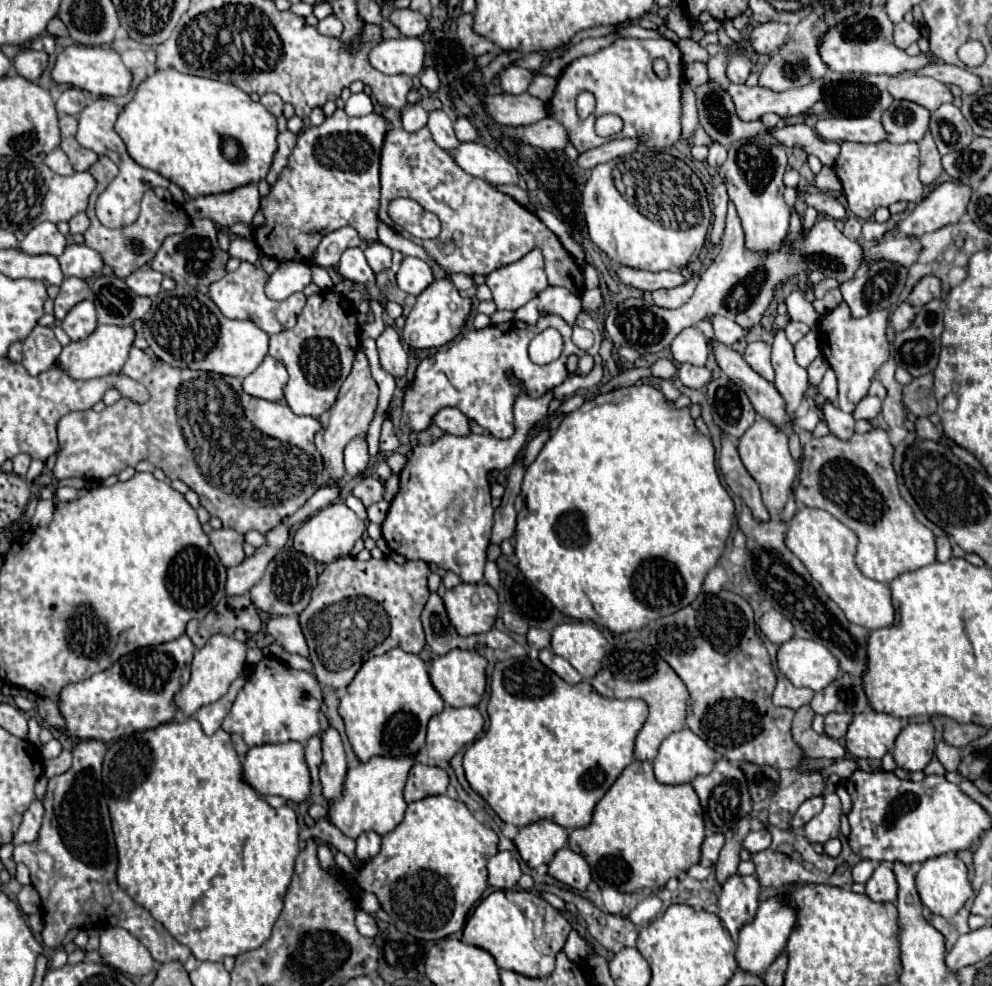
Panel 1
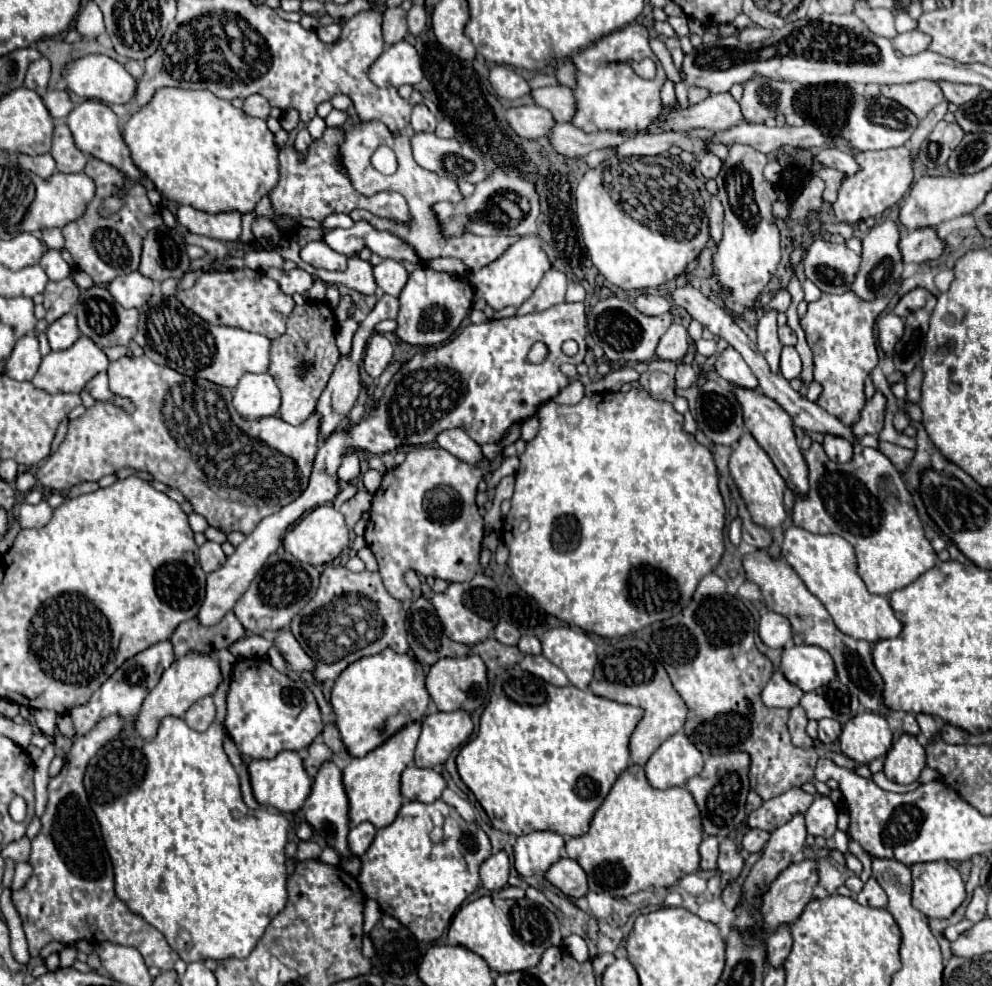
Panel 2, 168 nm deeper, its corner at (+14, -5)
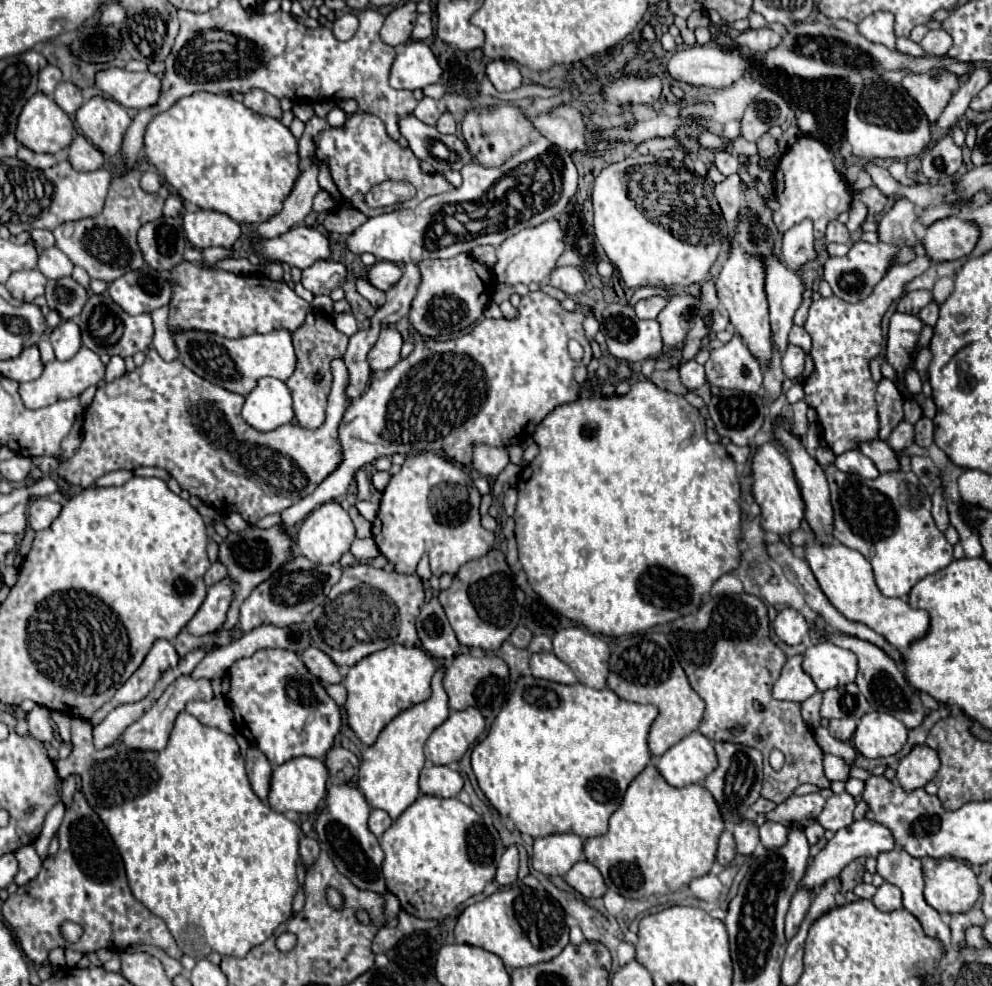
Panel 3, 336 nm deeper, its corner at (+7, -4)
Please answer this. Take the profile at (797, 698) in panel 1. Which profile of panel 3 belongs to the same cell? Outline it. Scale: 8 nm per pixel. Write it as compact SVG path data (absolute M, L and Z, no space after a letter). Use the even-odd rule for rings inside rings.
M803 654L789 658L783 666L779 680L773 686L773 696L777 700L791 700L791 702L805 702L813 692L817 692L815 682L807 672L801 668Z

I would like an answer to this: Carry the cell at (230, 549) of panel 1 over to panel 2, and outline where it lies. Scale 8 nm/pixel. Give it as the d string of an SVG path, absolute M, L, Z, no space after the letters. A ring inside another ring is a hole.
M206 541L202 547L200 547L200 555L198 555L198 561L202 565L202 569L206 573L212 573L214 569L220 569L224 563L226 563L226 555L222 551L222 547L218 543L212 543L212 541Z

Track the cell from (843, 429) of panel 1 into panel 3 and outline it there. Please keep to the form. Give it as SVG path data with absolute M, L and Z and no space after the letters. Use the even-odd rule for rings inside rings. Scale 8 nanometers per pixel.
M857 448L853 452L845 452L841 456L837 456L835 460L835 466L841 470L841 472L847 472L847 474L859 474L863 478L877 478L879 476L879 470L877 466L867 458L863 456Z

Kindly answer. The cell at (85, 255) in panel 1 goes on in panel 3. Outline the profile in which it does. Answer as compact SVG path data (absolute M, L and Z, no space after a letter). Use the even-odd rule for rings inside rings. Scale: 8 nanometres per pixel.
M47 248L39 254L37 260L37 270L41 274L45 274L47 278L55 280L55 278L63 278L63 276L71 276L73 272L73 262L59 250L59 248Z

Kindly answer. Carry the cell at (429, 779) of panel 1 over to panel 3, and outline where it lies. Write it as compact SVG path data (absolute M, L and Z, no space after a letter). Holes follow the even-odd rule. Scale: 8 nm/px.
M427 766L421 772L419 786L423 794L437 798L453 798L463 788L463 778L449 766Z

